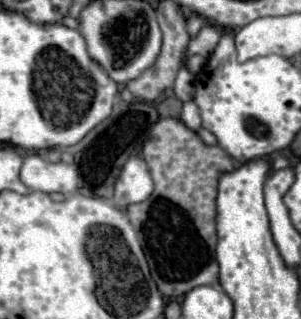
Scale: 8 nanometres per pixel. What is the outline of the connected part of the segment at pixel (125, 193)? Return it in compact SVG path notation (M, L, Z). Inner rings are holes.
M133 155L121 169L117 181L115 181L115 193L113 203L119 209L125 209L133 203L141 203L149 199L153 193L153 181L149 175L147 163Z

